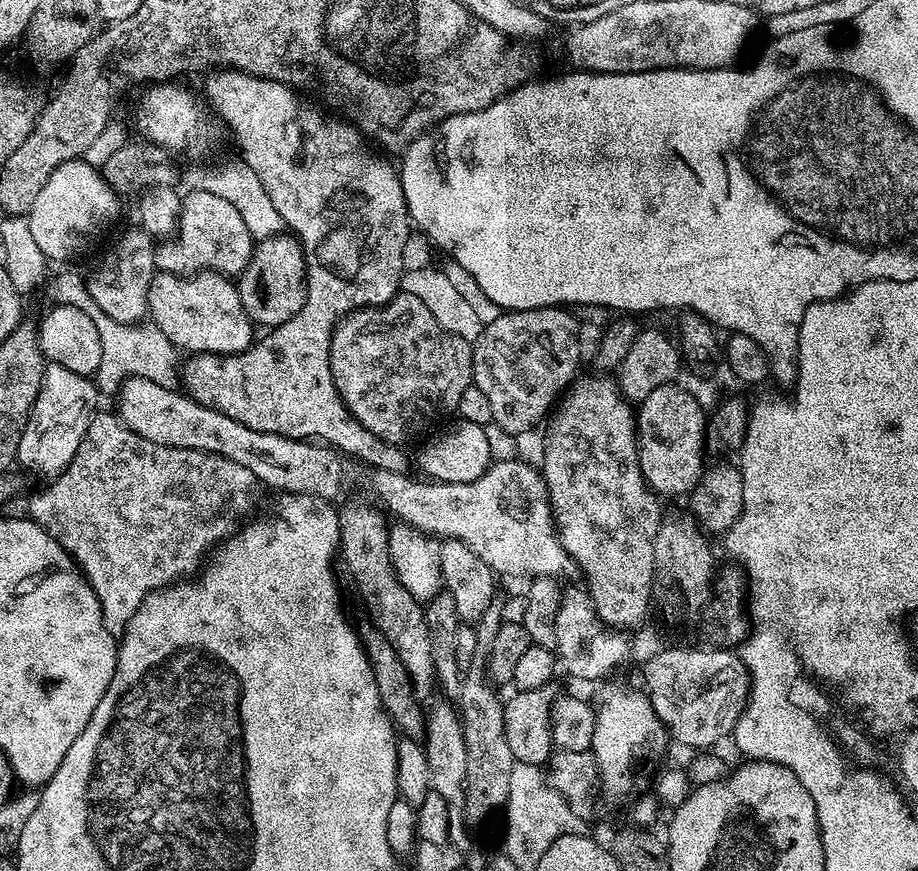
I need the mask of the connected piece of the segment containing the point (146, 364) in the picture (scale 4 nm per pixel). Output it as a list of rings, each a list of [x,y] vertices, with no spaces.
[[[60,272],[56,277],[54,276],[51,277],[54,298],[52,300],[56,304],[74,306],[75,309],[82,310],[94,322],[95,329],[102,338],[102,362],[94,375],[97,389],[101,393],[119,393],[121,384],[129,376],[148,378],[150,382],[158,382],[167,388],[177,387],[178,360],[176,364],[176,355],[178,355],[178,349],[170,342],[170,338],[166,338],[166,334],[162,334],[162,330],[158,330],[151,322],[139,324],[114,322],[114,318],[110,318],[110,314],[102,314],[94,298],[90,298],[90,290],[83,275],[80,277],[76,272]]]

